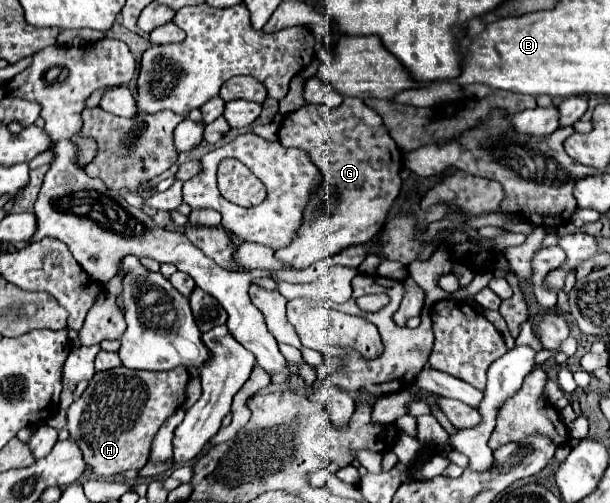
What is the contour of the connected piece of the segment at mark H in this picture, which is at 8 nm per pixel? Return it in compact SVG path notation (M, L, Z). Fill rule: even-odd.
M124 366L96 372L88 388L68 408L70 438L82 450L84 462L100 478L124 470L140 470L150 456L150 446L168 416L184 402L188 370L176 366L166 372L128 370Z

